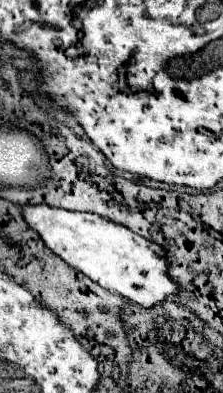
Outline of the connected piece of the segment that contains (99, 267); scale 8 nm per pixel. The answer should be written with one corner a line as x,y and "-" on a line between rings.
46,203
22,205
22,217
40,235
44,245
68,265
82,271
98,285
132,299
140,307
154,307
180,291
166,275
164,249
148,239
140,239
140,235
128,231
128,227
120,227
94,213
66,211

